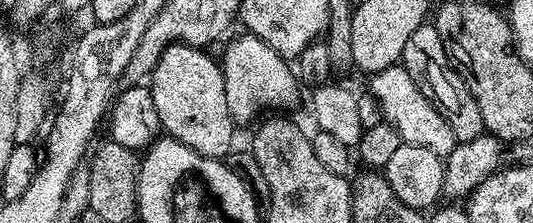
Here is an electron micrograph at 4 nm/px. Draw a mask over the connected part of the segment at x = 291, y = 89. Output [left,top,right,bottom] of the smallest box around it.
[221,33,301,125]

